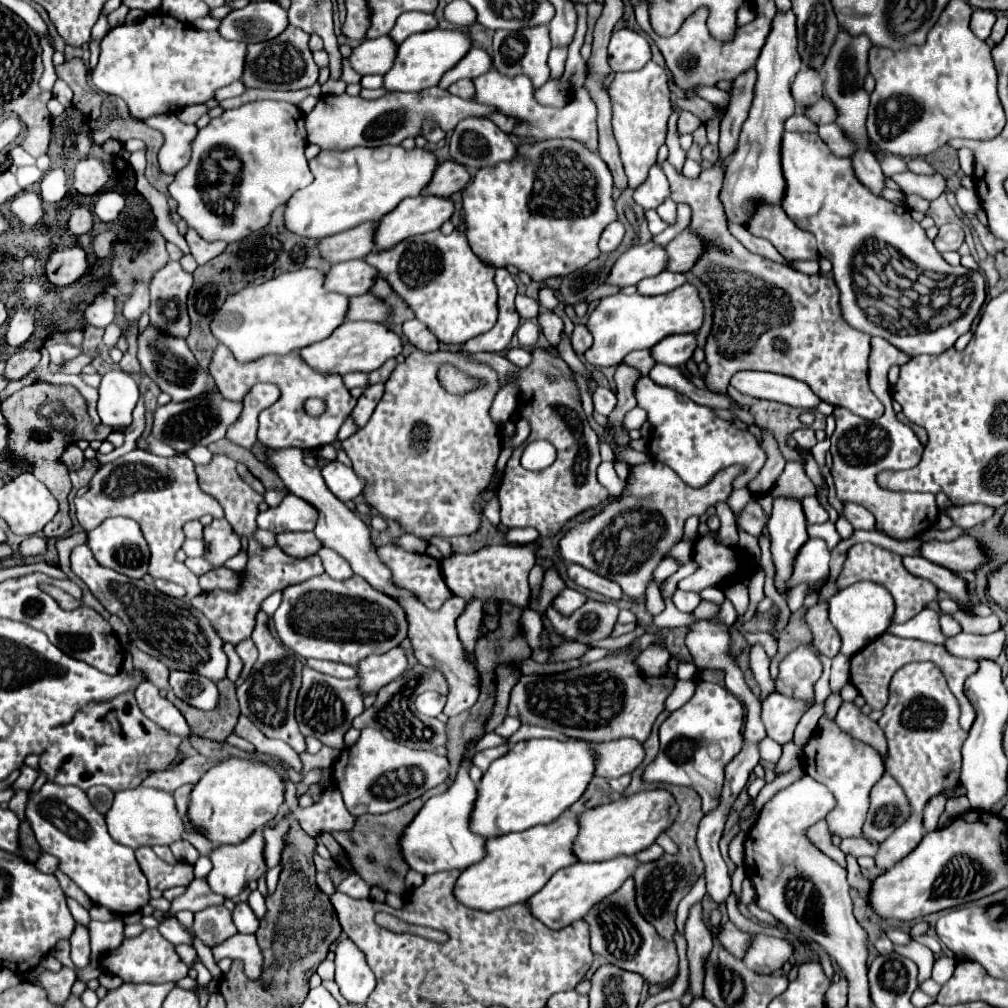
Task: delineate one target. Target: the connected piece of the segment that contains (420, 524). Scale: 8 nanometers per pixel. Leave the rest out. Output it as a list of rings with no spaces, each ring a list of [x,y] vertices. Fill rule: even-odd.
[[[414,350],[402,364],[394,368],[392,376],[386,380],[384,396],[378,402],[368,424],[342,442],[342,448],[352,460],[354,472],[362,480],[366,480],[362,492],[364,500],[372,508],[376,508],[382,516],[398,522],[400,528],[404,528],[408,534],[424,542],[428,542],[434,536],[450,538],[476,532],[480,516],[472,510],[472,502],[480,492],[484,492],[490,478],[498,472],[496,460],[502,450],[500,428],[494,426],[494,422],[488,416],[496,392],[498,392],[498,382],[496,382],[496,372],[492,368],[466,362],[464,358],[458,358],[450,350],[444,352],[440,350],[434,354]],[[440,364],[456,364],[456,368],[464,368],[468,376],[476,376],[480,384],[464,396],[450,394],[438,380]]]

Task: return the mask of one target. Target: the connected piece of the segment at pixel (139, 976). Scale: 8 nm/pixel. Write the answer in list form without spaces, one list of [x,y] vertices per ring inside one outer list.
[[[156,928],[144,930],[136,938],[126,938],[116,950],[110,950],[102,956],[100,966],[104,972],[120,976],[124,982],[148,982],[148,984],[164,984],[164,982],[178,982],[180,978],[188,976],[188,966],[180,960],[174,952],[174,946],[160,936]]]

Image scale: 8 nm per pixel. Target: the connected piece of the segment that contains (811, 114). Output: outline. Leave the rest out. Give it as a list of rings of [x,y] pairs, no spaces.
[[[820,98],[816,104],[812,104],[812,108],[808,108],[808,112],[804,112],[804,116],[808,116],[808,120],[812,120],[814,124],[822,126],[836,120],[836,110],[828,98]]]

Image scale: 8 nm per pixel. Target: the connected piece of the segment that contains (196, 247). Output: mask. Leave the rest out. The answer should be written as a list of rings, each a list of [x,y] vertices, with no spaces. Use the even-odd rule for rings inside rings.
[[[188,228],[188,232],[186,232],[184,238],[186,238],[186,242],[188,242],[190,254],[194,256],[194,260],[196,260],[198,264],[206,264],[208,260],[212,260],[212,258],[216,258],[218,254],[222,254],[224,248],[226,248],[226,242],[222,242],[222,240],[218,240],[218,242],[202,240],[202,236],[194,232],[194,228]]]

